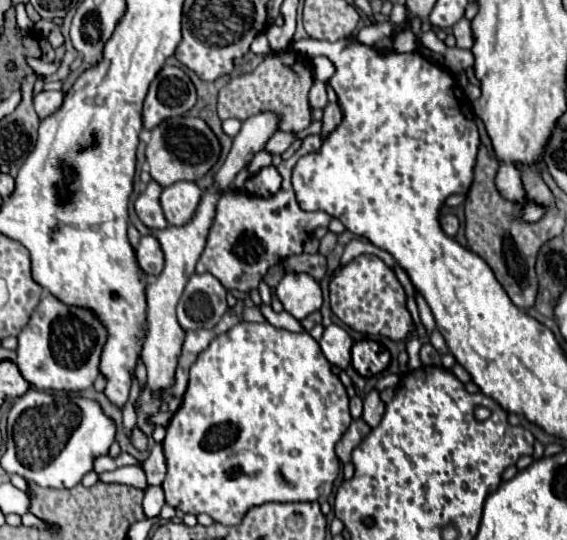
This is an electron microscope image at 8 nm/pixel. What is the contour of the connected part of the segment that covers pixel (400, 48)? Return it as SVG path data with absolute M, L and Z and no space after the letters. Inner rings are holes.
M408 29L408 31L402 31L396 39L394 39L394 51L398 53L408 53L408 51L416 51L418 43L416 43L416 37L414 33Z

